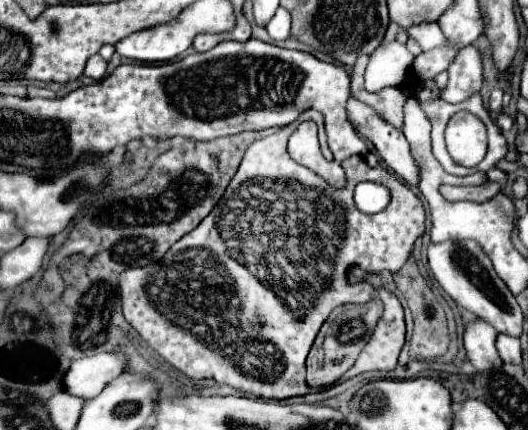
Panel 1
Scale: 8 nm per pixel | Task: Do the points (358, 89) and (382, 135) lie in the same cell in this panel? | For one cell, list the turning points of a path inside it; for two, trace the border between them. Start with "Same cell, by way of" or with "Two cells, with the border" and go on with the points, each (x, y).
Two cells, with the border (351, 96), (361, 101), (361, 104), (366, 104), (369, 108), (374, 109), (377, 116), (382, 117), (384, 121), (393, 125), (393, 128), (403, 132)

